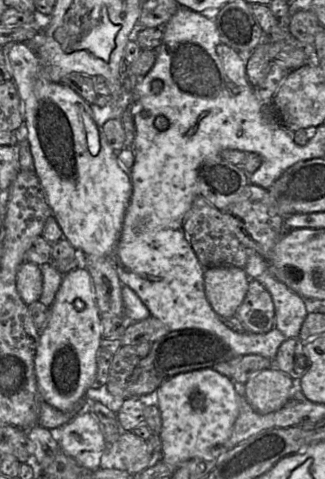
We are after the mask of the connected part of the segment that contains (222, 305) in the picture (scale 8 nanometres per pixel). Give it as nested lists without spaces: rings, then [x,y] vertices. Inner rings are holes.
[[[220,266],[205,269],[204,290],[213,311],[220,318],[235,316],[248,289],[249,277],[243,268]]]

